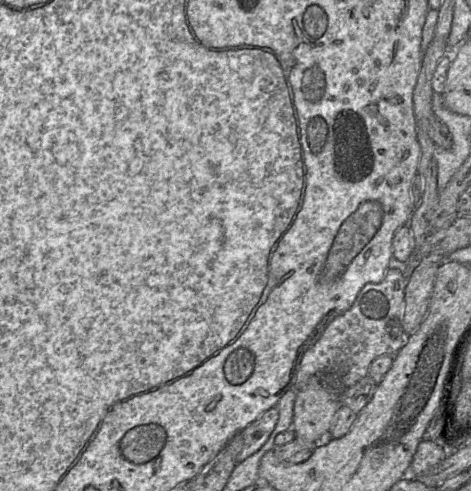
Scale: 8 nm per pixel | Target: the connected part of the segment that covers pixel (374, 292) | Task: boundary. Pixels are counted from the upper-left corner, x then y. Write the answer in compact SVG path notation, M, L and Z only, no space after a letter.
M411 265L390 269L379 283L367 283L346 312L334 318L320 338L302 356L294 383L300 391L310 383L319 383L329 392L342 394L368 375L371 362L381 355L394 356L405 344L403 331L404 291Z

